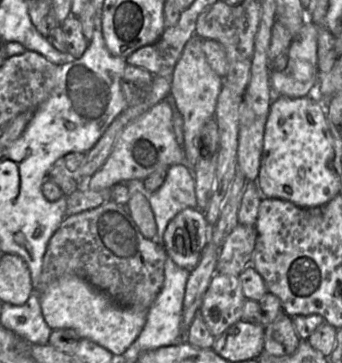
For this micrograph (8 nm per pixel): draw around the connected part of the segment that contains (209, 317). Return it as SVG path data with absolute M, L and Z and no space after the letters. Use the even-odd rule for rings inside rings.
M216 272L206 290L199 314L214 337L242 319L243 294L239 276Z

